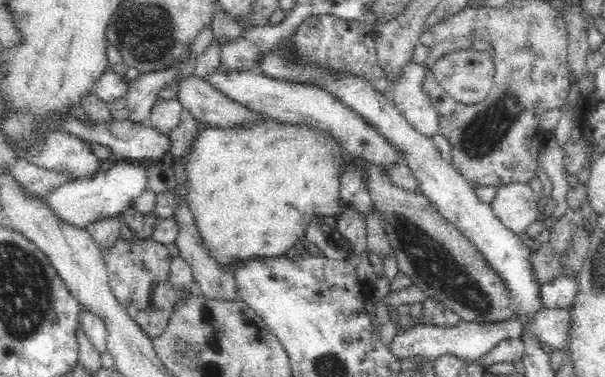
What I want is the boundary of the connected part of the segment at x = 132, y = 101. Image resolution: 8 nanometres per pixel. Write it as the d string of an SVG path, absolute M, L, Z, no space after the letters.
M181 64L174 65L158 72L141 73L136 80L131 80L130 90L124 96L130 111L128 120L147 123L152 107L158 100L158 92L175 81L180 69Z

